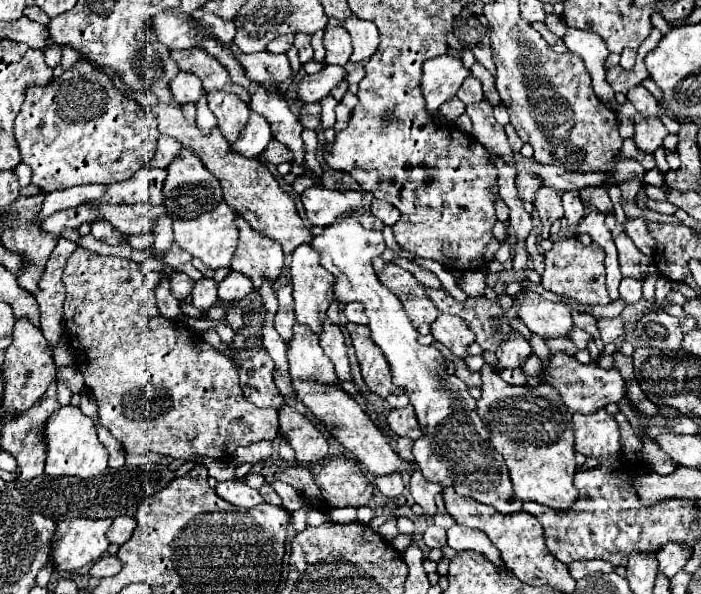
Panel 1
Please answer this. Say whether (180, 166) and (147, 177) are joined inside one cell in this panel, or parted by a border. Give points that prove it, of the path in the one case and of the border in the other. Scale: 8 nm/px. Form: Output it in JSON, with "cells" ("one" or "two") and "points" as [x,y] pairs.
{"cells":"two","points":[[163,205],[163,187],[164,182],[167,178],[166,169]]}

